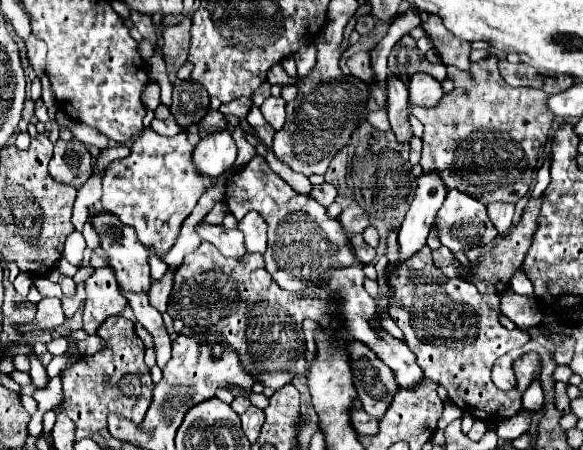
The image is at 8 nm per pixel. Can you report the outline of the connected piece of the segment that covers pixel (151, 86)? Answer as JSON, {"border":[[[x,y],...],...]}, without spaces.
{"border":[[[148,83],[144,93],[142,93],[142,101],[144,101],[144,107],[148,111],[154,111],[158,105],[160,105],[160,87],[158,83]]]}

